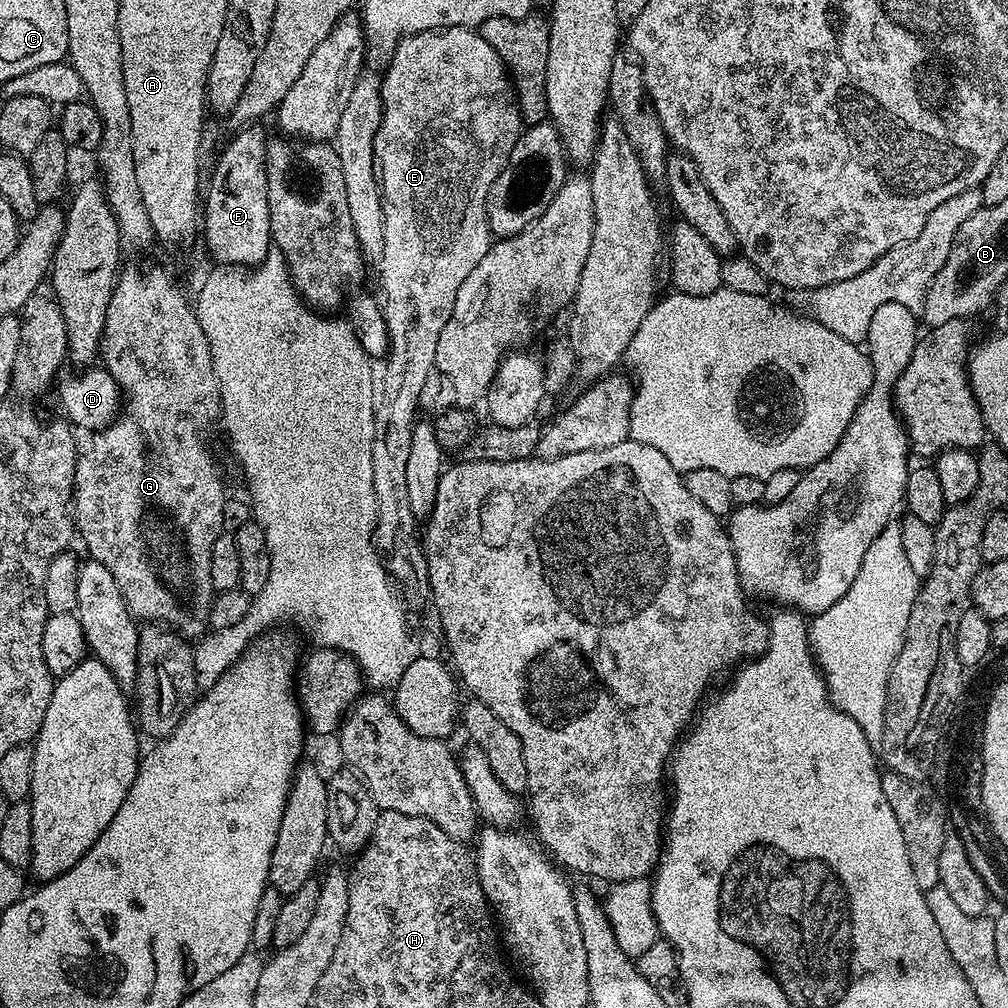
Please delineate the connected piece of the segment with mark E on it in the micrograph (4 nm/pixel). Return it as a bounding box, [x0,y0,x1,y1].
[372,27,522,593]

